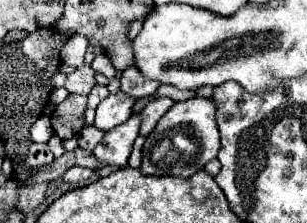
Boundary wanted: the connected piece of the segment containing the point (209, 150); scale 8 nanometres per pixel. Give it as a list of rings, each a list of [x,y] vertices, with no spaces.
[[[191,98],[191,100],[185,100],[185,102],[175,102],[173,108],[159,120],[159,124],[153,130],[153,134],[147,136],[145,146],[143,146],[143,164],[141,164],[141,172],[143,174],[149,174],[149,176],[155,176],[157,174],[157,168],[151,162],[151,150],[157,146],[157,142],[155,142],[157,136],[165,136],[167,132],[173,132],[173,130],[179,130],[179,128],[187,128],[189,134],[191,134],[191,138],[197,140],[199,154],[195,156],[195,160],[191,164],[173,164],[169,168],[169,174],[171,176],[189,178],[191,174],[195,174],[197,170],[201,170],[209,160],[213,160],[217,156],[217,150],[219,150],[219,134],[217,134],[217,124],[215,124],[215,106],[213,106],[213,100],[209,100],[209,98]]]

